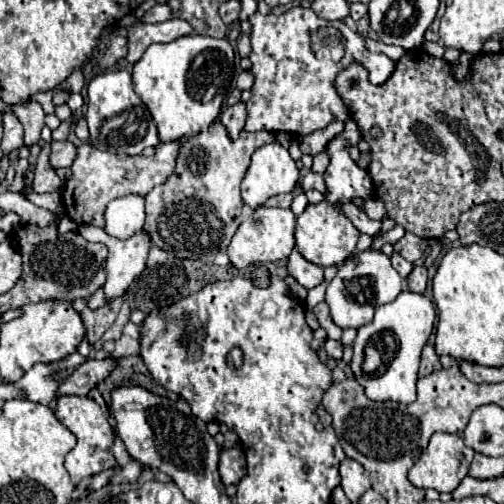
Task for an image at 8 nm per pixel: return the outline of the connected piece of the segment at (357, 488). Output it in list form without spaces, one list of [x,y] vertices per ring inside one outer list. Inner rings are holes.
[[[343,460],[341,462],[341,486],[345,490],[345,496],[351,502],[357,502],[363,492],[371,488],[371,476],[369,472],[355,460]]]

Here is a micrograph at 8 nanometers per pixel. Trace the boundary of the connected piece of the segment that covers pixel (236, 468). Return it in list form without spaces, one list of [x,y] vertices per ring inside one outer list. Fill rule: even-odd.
[[[239,446],[221,452],[219,472],[221,472],[221,478],[223,478],[225,486],[241,482],[241,478],[245,476],[245,454]]]

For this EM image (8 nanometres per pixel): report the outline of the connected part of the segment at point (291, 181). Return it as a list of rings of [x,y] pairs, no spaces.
[[[279,142],[257,148],[251,156],[251,166],[241,184],[243,202],[251,208],[261,206],[267,198],[291,192],[299,180],[299,170]]]

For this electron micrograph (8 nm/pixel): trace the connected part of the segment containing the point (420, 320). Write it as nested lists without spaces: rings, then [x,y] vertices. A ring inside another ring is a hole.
[[[401,292],[397,296],[395,302],[389,302],[385,306],[379,306],[375,310],[375,318],[371,324],[363,326],[357,330],[357,338],[353,344],[353,360],[351,360],[351,370],[355,374],[355,380],[363,386],[365,394],[369,396],[369,400],[377,400],[377,402],[401,402],[401,404],[411,404],[417,396],[415,396],[415,384],[417,384],[417,370],[419,370],[419,356],[423,346],[427,344],[427,338],[431,336],[435,326],[435,308],[431,304],[429,298],[425,298],[423,294],[415,294],[415,292]],[[389,330],[395,334],[397,340],[397,354],[395,358],[387,364],[383,374],[367,374],[363,372],[363,356],[365,356],[365,346],[369,344],[369,340],[383,332]]]

